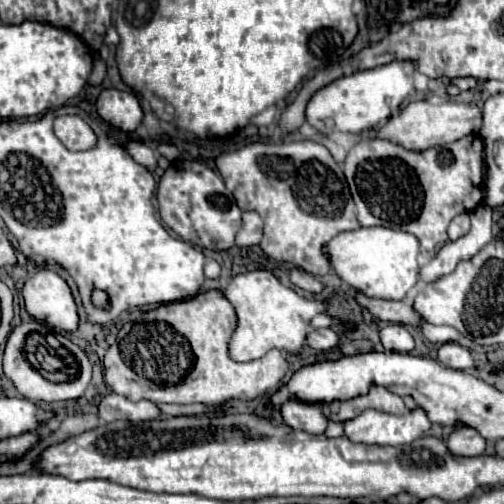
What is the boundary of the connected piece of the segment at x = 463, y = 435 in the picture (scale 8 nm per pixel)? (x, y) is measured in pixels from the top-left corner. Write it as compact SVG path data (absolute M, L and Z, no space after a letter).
M460 426L456 432L450 434L448 450L454 456L466 456L466 458L482 456L486 450L486 440L474 428Z

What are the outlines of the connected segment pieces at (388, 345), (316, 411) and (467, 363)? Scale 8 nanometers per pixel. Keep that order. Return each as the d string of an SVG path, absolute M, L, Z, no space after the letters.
M390 324L382 328L380 340L382 340L382 346L392 352L410 352L414 348L414 340L402 324Z
M288 400L280 412L286 426L294 430L304 430L314 436L324 434L328 426L328 418L322 414L320 404L304 404L298 400Z
M456 342L442 344L438 348L438 360L440 360L440 364L444 364L448 368L456 368L456 370L468 370L474 366L470 350Z

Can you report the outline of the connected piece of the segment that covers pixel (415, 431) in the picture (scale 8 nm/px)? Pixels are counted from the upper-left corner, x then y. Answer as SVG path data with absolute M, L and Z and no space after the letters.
M420 408L402 416L364 410L358 418L344 422L344 436L360 444L402 446L424 436L430 426L430 420Z

